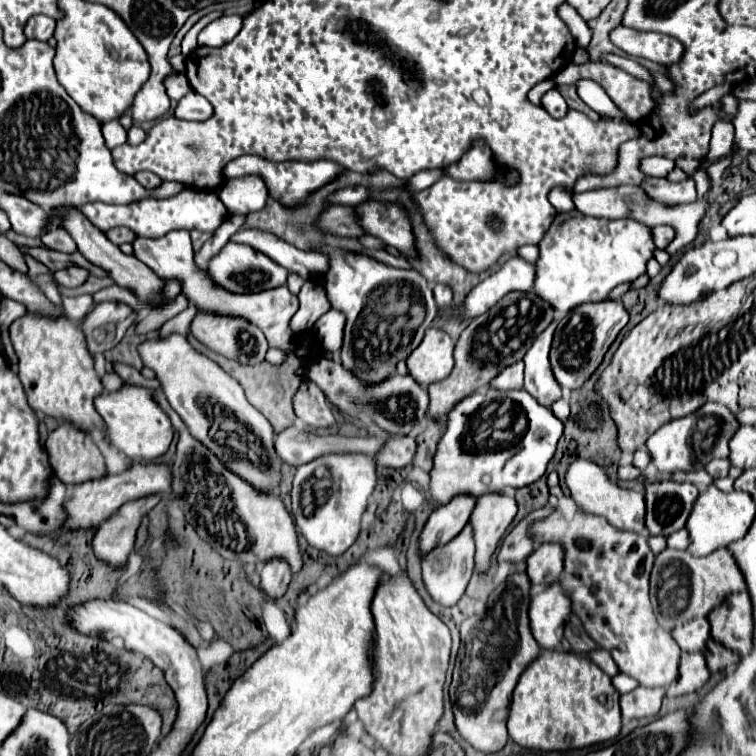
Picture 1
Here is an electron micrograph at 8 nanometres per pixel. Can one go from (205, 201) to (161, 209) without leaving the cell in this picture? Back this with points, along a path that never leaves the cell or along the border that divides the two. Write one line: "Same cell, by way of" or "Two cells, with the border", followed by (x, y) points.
Same cell, by way of (183, 207)

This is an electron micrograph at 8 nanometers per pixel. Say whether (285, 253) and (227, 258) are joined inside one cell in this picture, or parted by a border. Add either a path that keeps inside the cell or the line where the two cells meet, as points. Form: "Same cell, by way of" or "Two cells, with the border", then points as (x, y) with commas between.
Two cells, with the border (230, 241), (248, 244), (251, 248), (264, 252), (271, 260), (286, 268), (290, 273)

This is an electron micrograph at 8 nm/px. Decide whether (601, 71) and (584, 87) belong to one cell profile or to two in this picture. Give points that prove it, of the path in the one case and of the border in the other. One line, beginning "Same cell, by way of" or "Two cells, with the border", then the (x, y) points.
Two cells, with the border (574, 80), (591, 79), (597, 81), (605, 89), (609, 98), (617, 105), (617, 108), (621, 109), (624, 117)

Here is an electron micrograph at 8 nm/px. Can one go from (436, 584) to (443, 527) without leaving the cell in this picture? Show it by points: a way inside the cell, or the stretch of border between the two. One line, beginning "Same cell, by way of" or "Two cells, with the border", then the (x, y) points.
Two cells, with the border (423, 558), (426, 556), (426, 553), (431, 552), (437, 546), (448, 544), (468, 525)

